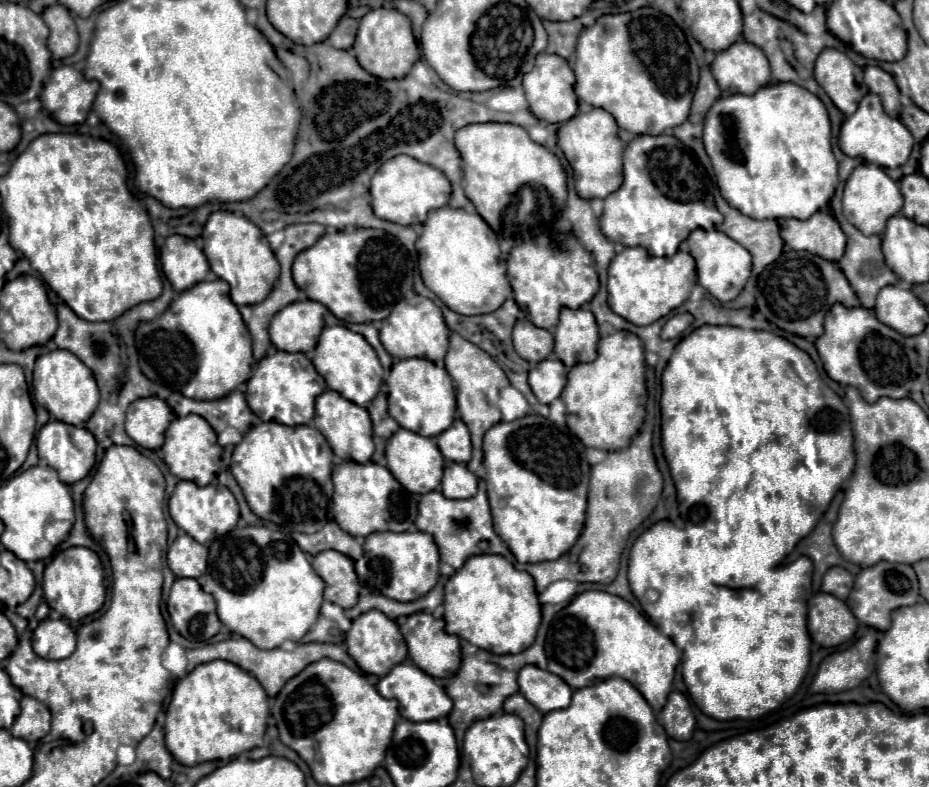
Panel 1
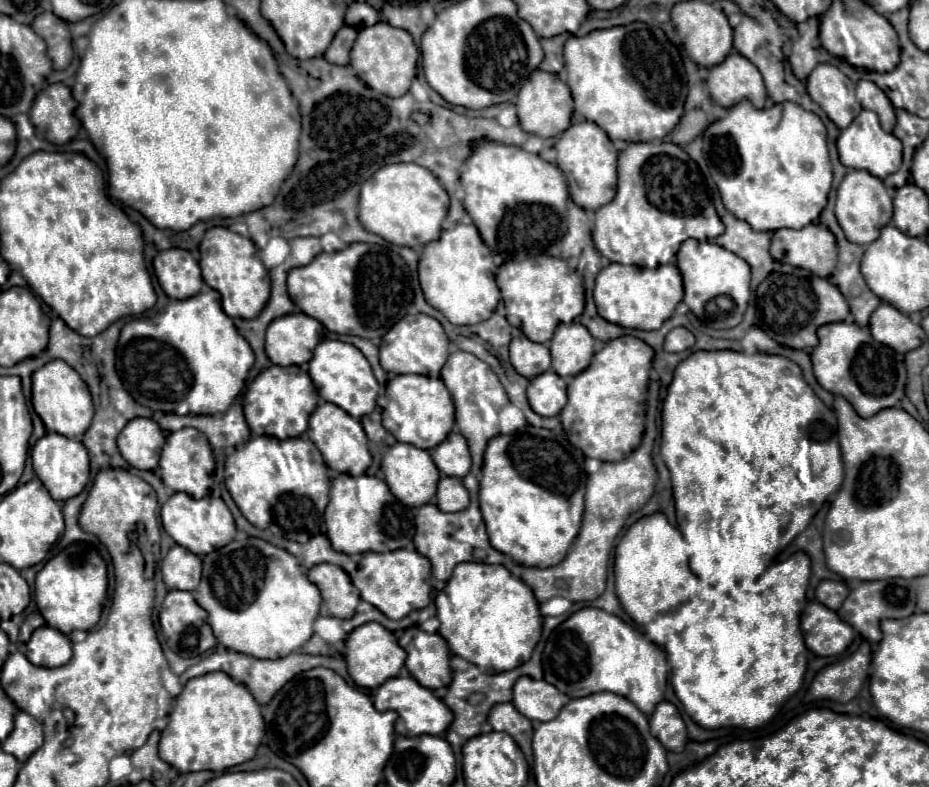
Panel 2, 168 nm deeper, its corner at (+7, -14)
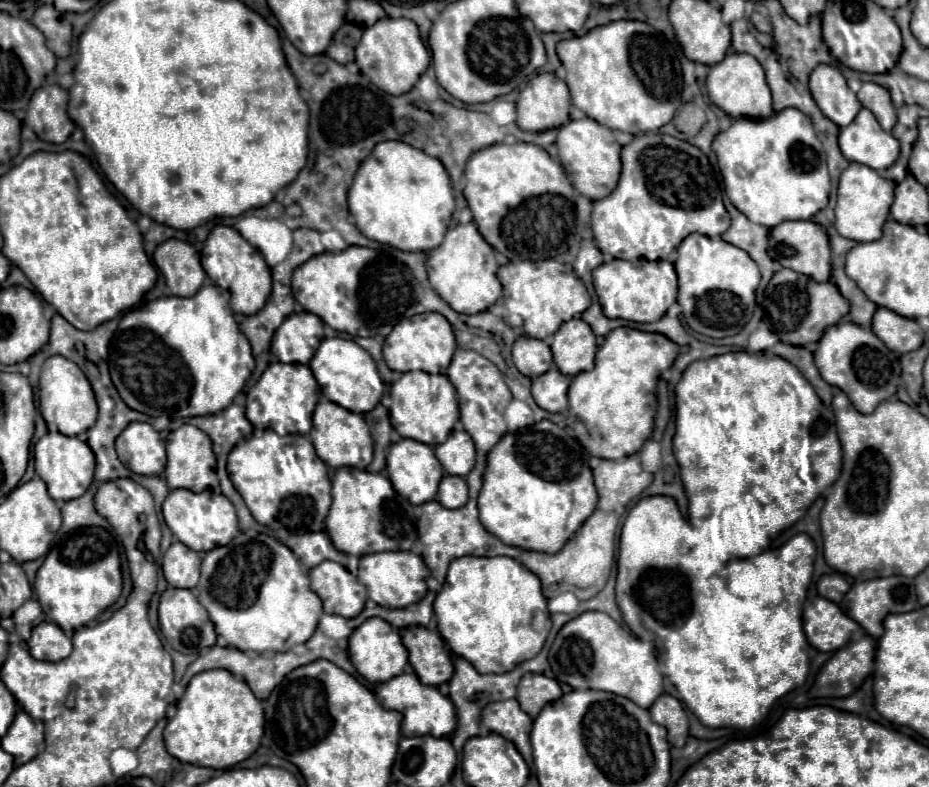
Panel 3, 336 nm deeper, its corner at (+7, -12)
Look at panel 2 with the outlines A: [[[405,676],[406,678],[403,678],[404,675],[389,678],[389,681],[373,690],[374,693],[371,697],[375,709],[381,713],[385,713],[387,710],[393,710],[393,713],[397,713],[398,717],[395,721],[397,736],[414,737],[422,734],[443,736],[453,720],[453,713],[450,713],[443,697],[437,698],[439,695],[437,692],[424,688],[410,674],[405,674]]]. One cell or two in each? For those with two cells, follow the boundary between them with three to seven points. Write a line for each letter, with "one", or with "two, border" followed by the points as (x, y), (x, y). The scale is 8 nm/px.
A: one

